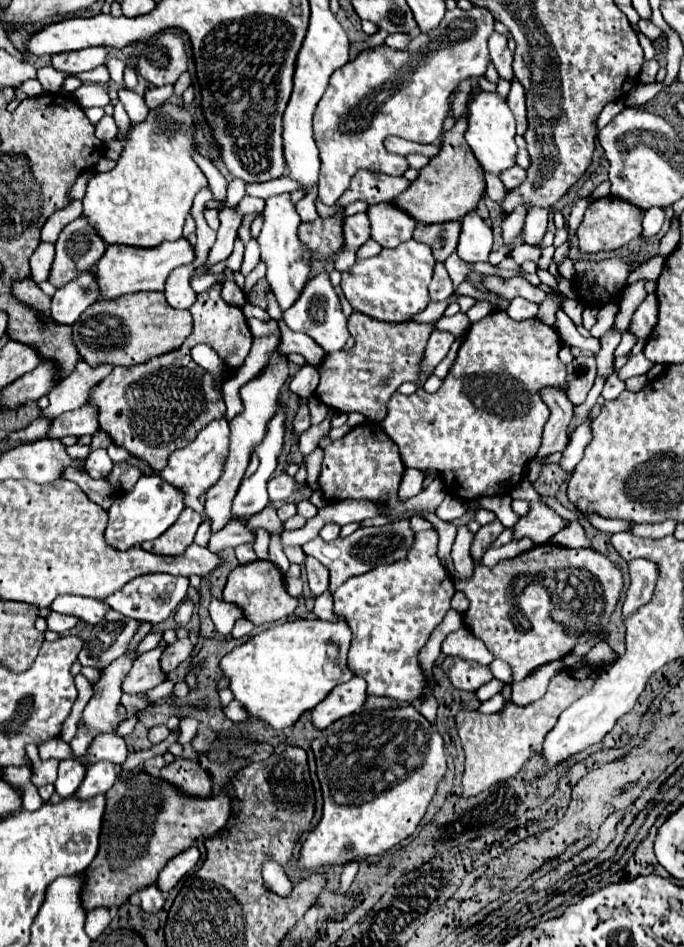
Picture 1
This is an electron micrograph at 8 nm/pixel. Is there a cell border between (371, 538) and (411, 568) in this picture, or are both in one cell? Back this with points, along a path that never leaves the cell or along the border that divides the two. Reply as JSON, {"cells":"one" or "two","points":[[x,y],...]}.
{"cells":"two","points":[[342,585],[351,576],[369,573],[378,565],[406,560],[406,557],[409,557],[410,549],[413,548],[415,533]]}

